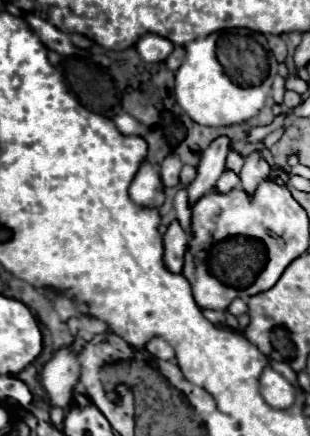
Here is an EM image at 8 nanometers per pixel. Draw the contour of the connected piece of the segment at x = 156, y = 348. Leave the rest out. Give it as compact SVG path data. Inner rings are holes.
M157 336L151 338L145 348L147 348L153 356L157 356L157 358L161 358L161 360L173 360L173 358L175 358L173 348L171 348L163 338L157 338Z

